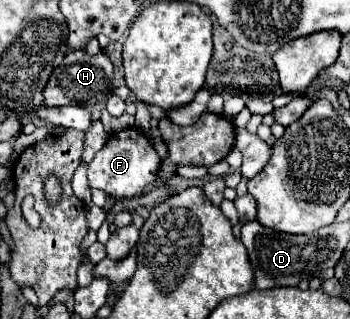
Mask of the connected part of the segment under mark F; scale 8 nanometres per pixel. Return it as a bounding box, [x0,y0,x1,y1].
[88,127,162,201]

